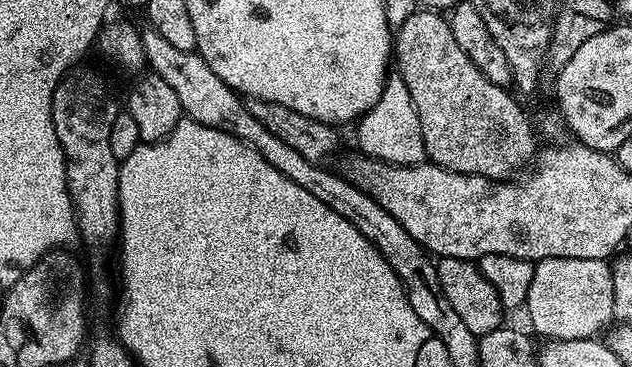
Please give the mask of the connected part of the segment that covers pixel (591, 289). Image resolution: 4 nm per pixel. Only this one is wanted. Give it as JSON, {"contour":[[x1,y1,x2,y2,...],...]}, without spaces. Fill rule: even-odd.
{"contour":[[552,257,534,263,524,312,534,326,533,334,543,335,543,340,592,339,602,333,598,331,605,332,615,322,613,300,612,273,607,260]]}

